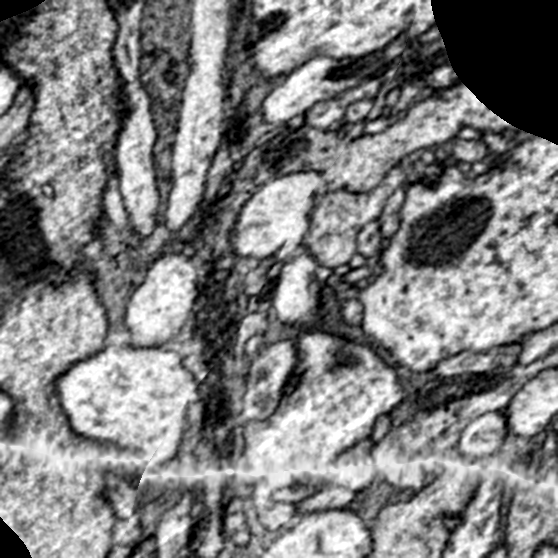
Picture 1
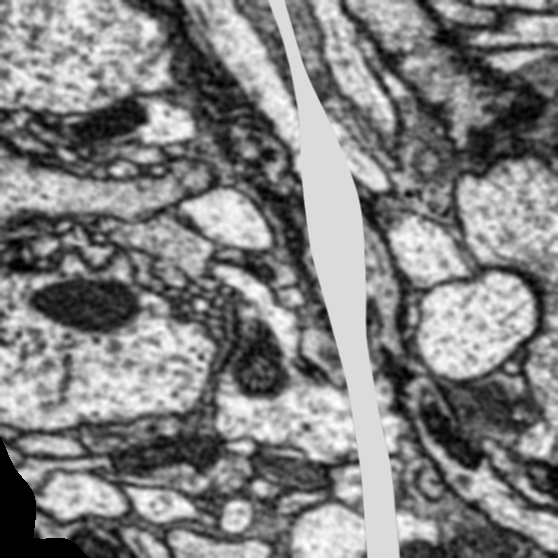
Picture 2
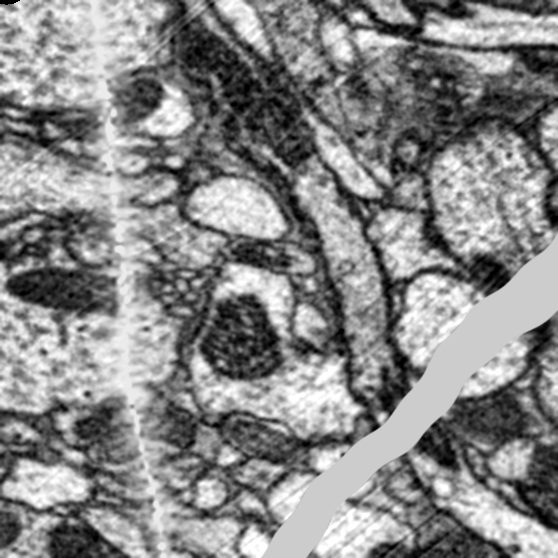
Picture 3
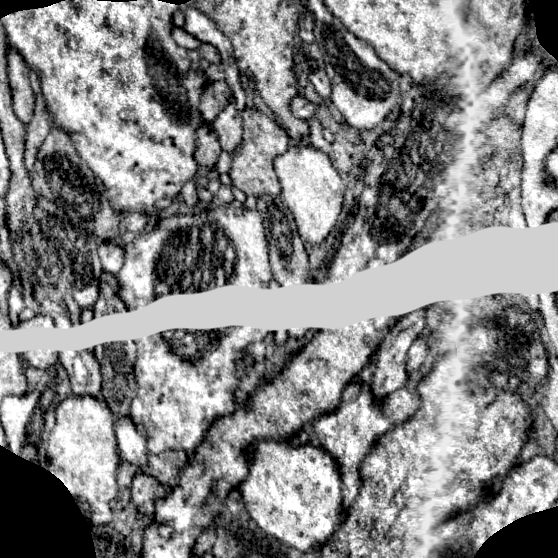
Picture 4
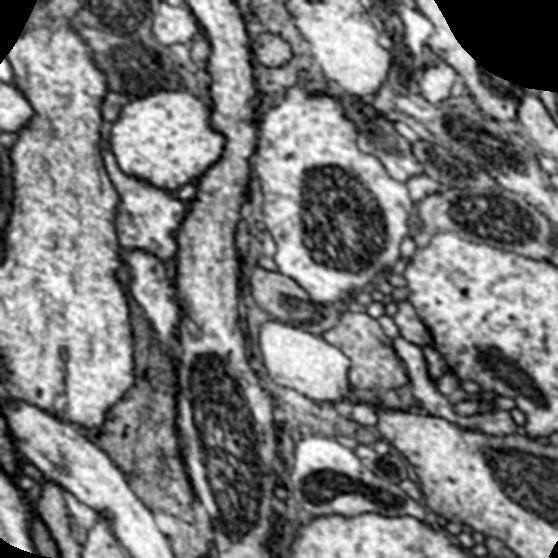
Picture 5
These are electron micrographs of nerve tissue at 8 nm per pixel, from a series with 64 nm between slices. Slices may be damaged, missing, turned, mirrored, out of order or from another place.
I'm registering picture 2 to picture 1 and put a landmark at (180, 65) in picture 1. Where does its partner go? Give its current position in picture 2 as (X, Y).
(272, 44)

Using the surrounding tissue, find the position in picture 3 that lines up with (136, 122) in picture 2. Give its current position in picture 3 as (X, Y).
(149, 105)

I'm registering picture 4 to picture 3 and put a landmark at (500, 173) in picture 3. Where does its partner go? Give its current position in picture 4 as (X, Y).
(456, 466)

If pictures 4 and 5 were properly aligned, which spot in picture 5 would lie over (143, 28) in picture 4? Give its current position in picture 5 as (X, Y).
(536, 387)

